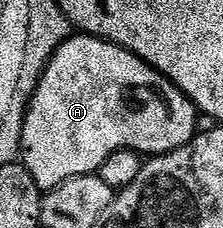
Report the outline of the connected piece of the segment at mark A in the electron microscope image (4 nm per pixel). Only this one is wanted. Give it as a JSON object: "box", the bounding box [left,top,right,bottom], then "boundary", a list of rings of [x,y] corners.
{"box":[19,33,197,193],"boundary":[[[74,33],[49,58],[39,85],[25,108],[19,159],[44,193],[63,185],[63,181],[71,177],[100,172],[103,161],[116,151],[135,151],[152,157],[186,147],[193,141],[193,115],[197,112],[197,106],[170,79],[135,53],[94,35]]]}

